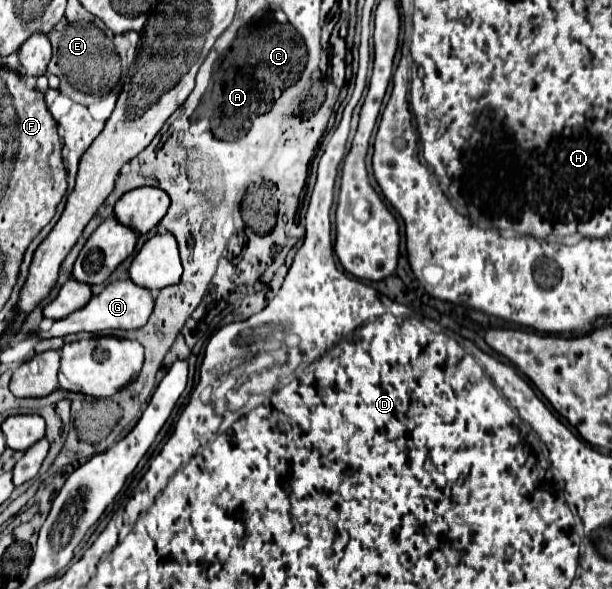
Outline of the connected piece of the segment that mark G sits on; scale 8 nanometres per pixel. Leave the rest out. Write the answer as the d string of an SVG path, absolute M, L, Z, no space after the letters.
M132 279L126 281L114 281L110 285L104 287L104 291L100 295L94 295L90 299L88 305L84 305L84 309L78 309L74 313L70 313L68 317L54 321L50 331L36 331L36 335L40 337L64 337L68 333L78 333L78 331L104 331L104 329L138 329L142 325L146 325L150 313L154 311L154 295L150 289L144 289L136 283L132 283Z

